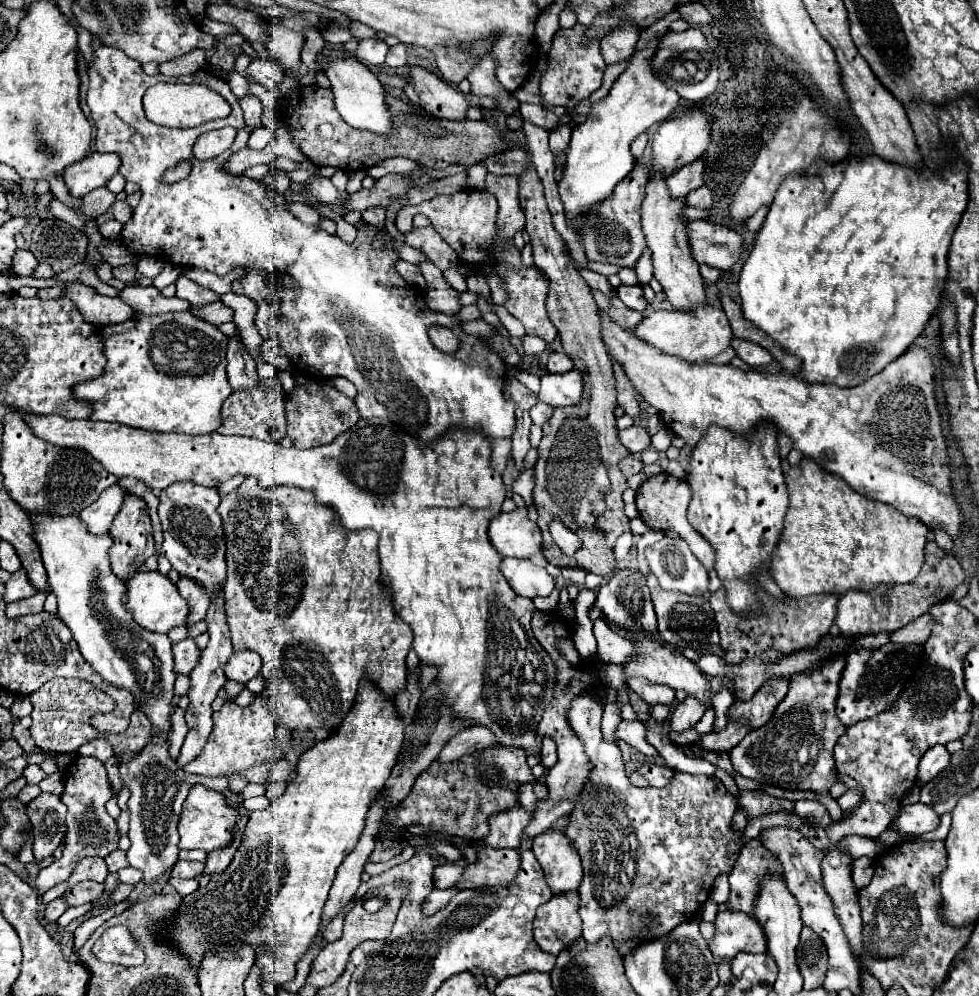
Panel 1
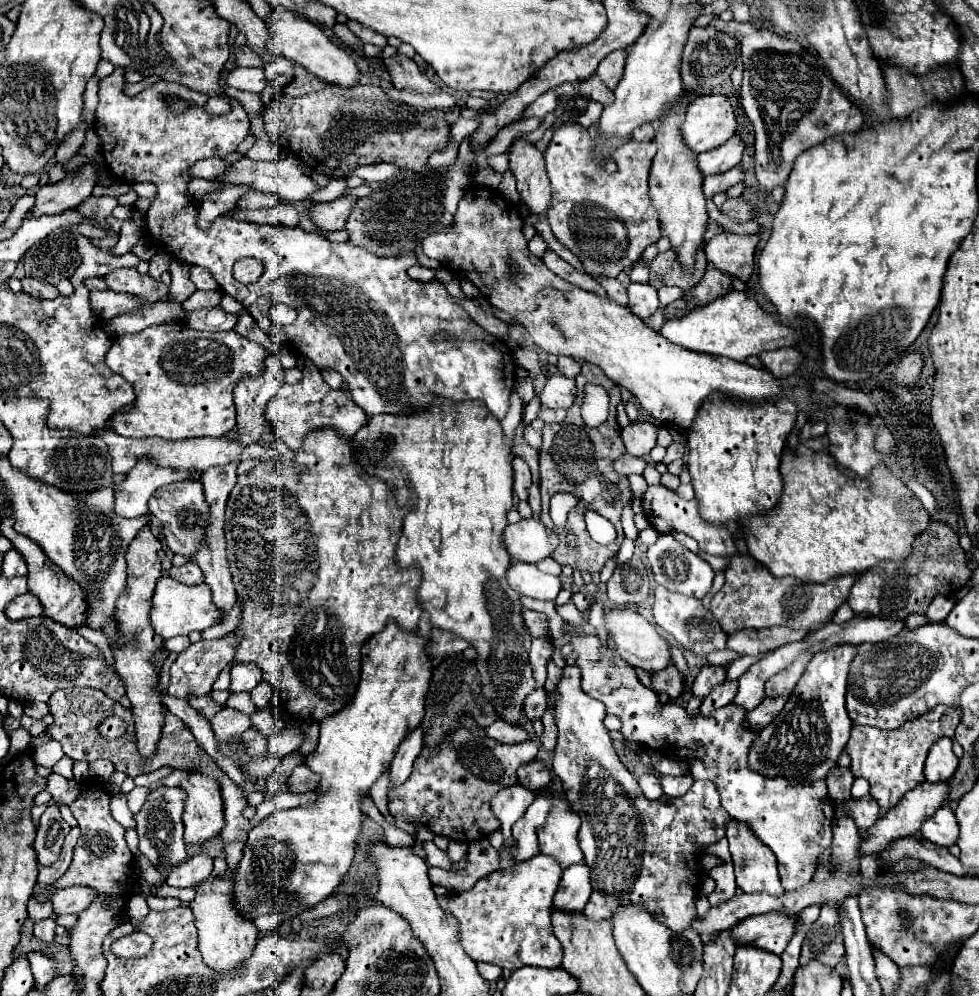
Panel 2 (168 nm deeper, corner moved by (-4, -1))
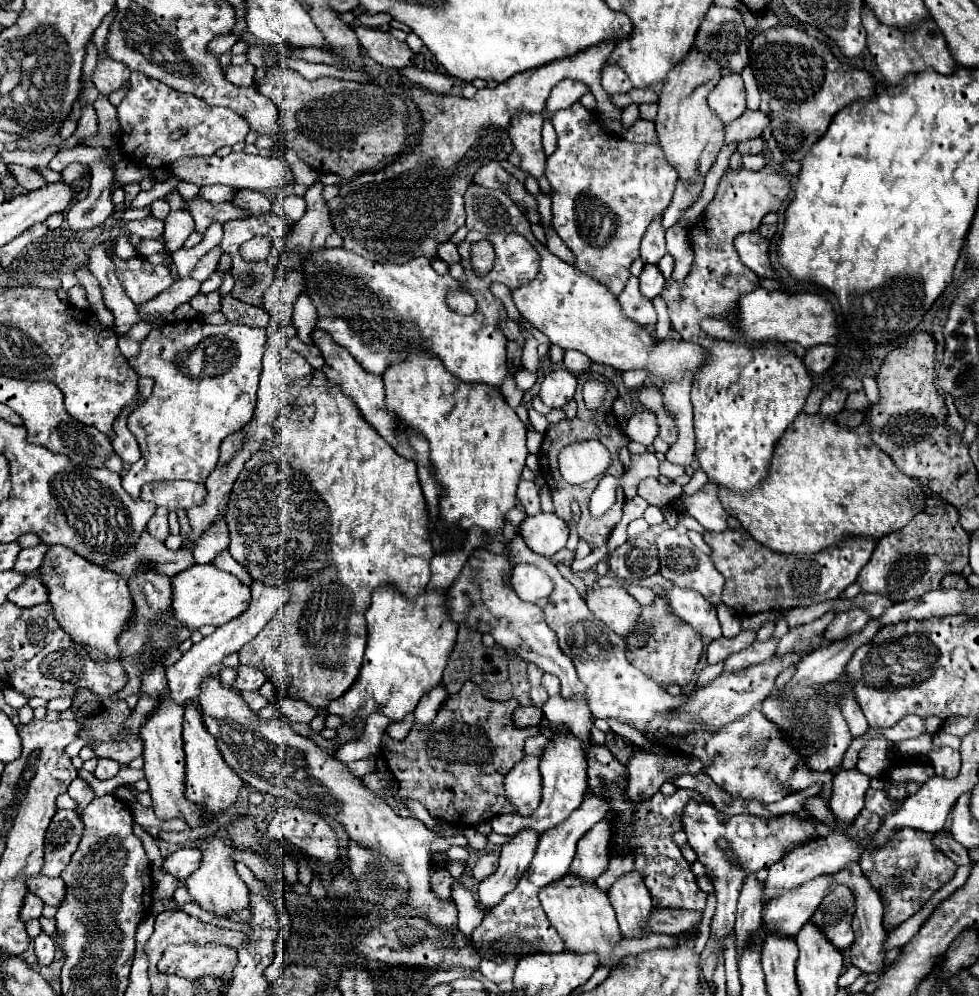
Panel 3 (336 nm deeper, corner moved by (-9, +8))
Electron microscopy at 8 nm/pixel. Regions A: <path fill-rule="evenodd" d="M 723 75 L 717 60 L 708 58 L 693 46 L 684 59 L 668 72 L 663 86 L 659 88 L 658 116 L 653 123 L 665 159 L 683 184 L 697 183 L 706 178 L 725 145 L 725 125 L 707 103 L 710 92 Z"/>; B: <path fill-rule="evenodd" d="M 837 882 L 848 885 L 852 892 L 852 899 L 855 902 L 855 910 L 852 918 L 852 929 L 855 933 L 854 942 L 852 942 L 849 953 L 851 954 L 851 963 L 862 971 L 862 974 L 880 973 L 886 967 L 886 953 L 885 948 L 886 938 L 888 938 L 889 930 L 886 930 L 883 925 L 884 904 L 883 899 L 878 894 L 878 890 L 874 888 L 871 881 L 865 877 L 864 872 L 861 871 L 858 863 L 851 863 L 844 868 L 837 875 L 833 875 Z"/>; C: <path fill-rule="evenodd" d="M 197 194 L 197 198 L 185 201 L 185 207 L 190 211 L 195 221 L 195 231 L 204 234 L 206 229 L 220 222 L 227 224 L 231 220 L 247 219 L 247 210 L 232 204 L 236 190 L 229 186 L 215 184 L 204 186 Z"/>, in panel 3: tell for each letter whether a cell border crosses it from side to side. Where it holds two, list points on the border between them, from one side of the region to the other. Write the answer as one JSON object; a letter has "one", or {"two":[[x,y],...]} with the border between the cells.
{"A":"one","B":"one","C":{"two":[[197,198],[214,201],[231,202]]}}

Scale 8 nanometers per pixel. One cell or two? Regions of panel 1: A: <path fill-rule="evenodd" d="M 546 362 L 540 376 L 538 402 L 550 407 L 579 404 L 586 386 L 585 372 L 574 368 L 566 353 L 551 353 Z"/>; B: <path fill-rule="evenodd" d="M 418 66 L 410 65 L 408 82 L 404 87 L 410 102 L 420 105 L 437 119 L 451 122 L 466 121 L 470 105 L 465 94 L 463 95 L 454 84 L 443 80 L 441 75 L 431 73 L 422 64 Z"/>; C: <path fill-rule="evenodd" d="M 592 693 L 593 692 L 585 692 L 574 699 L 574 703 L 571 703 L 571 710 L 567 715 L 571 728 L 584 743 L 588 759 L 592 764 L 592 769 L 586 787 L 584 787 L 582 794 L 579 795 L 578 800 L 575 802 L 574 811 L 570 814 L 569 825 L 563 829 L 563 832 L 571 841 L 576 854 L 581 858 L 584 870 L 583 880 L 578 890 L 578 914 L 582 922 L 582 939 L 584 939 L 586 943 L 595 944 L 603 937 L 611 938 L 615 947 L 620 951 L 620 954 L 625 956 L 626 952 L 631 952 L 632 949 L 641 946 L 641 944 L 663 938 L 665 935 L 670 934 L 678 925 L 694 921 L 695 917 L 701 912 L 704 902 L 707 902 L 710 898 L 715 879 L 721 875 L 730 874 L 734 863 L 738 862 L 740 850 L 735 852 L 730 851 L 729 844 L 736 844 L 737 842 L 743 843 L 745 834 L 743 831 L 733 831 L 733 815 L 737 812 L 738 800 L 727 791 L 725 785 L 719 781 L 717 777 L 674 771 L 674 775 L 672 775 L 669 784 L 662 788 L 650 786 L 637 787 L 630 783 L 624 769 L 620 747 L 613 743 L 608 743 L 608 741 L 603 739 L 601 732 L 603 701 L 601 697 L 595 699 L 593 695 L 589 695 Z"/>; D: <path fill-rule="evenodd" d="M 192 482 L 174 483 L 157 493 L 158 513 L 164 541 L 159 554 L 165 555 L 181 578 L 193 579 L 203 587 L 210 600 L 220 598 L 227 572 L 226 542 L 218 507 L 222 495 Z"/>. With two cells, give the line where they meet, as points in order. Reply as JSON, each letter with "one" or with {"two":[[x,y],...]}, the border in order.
{"A":{"two":[[573,368],[557,373],[543,371]]},"B":"one","C":"one","D":"one"}

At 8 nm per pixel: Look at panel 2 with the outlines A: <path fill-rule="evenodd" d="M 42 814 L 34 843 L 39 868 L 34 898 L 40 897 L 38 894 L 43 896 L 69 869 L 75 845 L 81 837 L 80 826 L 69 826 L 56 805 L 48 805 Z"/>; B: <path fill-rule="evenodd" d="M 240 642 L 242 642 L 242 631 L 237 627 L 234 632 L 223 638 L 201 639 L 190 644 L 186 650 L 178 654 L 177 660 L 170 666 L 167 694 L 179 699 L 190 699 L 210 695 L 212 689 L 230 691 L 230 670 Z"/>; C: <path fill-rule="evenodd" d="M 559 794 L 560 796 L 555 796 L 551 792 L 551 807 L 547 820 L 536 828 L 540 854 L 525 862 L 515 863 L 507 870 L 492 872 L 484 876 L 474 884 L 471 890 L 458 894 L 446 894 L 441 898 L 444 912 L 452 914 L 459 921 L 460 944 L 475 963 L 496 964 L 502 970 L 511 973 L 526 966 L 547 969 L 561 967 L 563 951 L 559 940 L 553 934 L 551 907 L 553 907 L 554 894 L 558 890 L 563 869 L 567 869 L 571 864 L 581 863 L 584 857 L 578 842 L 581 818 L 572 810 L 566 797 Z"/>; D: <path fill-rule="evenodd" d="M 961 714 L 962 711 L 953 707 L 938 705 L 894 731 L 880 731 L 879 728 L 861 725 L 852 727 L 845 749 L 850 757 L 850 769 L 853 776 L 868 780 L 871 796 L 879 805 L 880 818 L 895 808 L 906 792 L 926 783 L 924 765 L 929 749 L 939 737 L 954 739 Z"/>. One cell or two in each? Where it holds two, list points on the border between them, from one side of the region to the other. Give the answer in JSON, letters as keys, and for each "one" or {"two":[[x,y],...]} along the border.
{"A":{"two":[[72,827],[65,836],[59,857],[49,866],[38,865]]},"B":{"two":[[232,663],[229,663],[218,674],[213,683],[213,688]]},"C":{"two":[[540,853],[550,855],[563,868]]},"D":"one"}

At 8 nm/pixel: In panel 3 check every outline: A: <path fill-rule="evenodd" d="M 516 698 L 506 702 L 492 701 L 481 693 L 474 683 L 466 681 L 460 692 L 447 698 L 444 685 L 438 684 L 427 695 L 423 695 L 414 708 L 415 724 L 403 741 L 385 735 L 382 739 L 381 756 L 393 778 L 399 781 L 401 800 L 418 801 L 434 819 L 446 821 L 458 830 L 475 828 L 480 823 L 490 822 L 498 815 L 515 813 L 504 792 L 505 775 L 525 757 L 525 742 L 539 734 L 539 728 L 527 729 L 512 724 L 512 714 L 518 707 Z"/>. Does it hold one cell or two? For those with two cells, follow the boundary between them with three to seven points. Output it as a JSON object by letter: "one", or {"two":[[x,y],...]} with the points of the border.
{"A":{"two":[[446,697],[437,710],[434,719],[429,724],[423,727],[415,724]]}}

